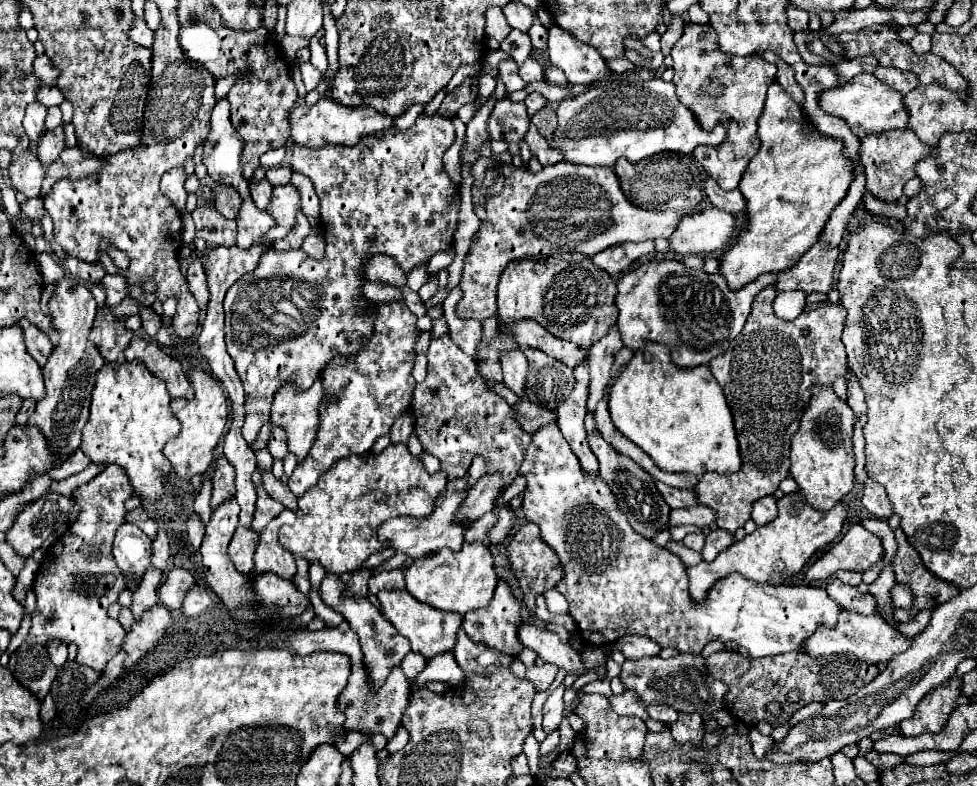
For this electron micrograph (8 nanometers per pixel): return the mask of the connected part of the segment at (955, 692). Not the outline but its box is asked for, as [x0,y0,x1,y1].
[900,679,960,737]

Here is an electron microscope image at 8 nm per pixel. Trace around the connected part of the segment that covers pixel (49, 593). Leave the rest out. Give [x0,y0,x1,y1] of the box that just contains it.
[26,463,134,671]

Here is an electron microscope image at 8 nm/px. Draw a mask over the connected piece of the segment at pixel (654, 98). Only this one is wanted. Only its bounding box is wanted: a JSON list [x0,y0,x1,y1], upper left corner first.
[552,73,726,167]

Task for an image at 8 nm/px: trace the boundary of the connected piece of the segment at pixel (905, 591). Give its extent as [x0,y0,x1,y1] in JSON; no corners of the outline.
[890,583,914,609]

